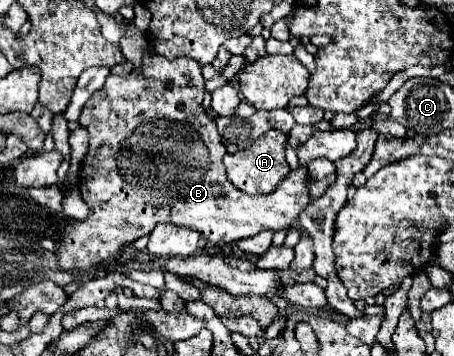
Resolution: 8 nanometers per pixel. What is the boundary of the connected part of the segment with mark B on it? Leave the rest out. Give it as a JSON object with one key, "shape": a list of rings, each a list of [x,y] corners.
{"shape":[[[147,54],[143,64],[133,68],[127,78],[111,74],[105,86],[93,92],[93,96],[85,102],[79,124],[89,132],[89,152],[81,164],[79,190],[89,206],[89,216],[61,226],[57,248],[61,270],[89,270],[91,266],[113,258],[125,244],[135,242],[143,234],[151,234],[153,226],[159,222],[191,226],[213,244],[229,244],[255,236],[263,230],[285,230],[299,218],[307,204],[311,204],[307,168],[303,166],[291,170],[275,194],[247,196],[227,182],[223,170],[223,156],[227,148],[221,142],[215,122],[207,118],[201,106],[203,84],[201,64],[193,58],[167,60],[159,54]]]}

